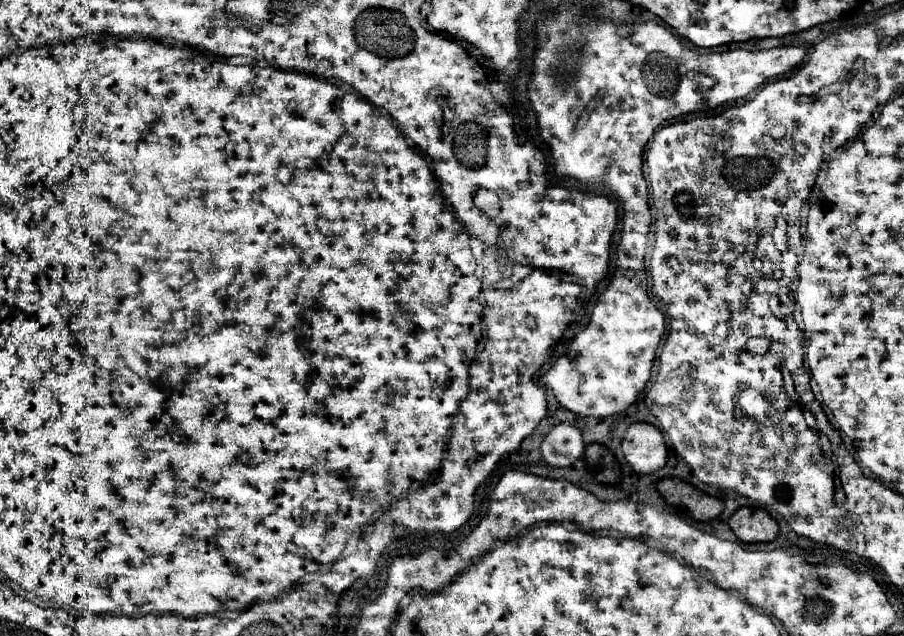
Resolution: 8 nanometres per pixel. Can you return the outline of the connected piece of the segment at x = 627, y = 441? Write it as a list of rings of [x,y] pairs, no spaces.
[[[638,422],[626,430],[622,450],[628,464],[640,474],[652,474],[666,464],[666,444],[660,430],[652,424]]]

